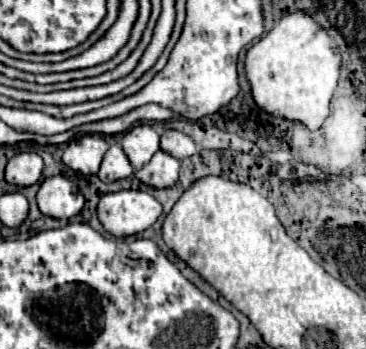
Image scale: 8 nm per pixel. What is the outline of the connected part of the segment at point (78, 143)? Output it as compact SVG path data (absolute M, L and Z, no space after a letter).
M88 134L78 140L72 140L66 146L62 154L62 162L78 174L84 174L84 176L96 174L106 150L108 150L108 144L100 134Z

